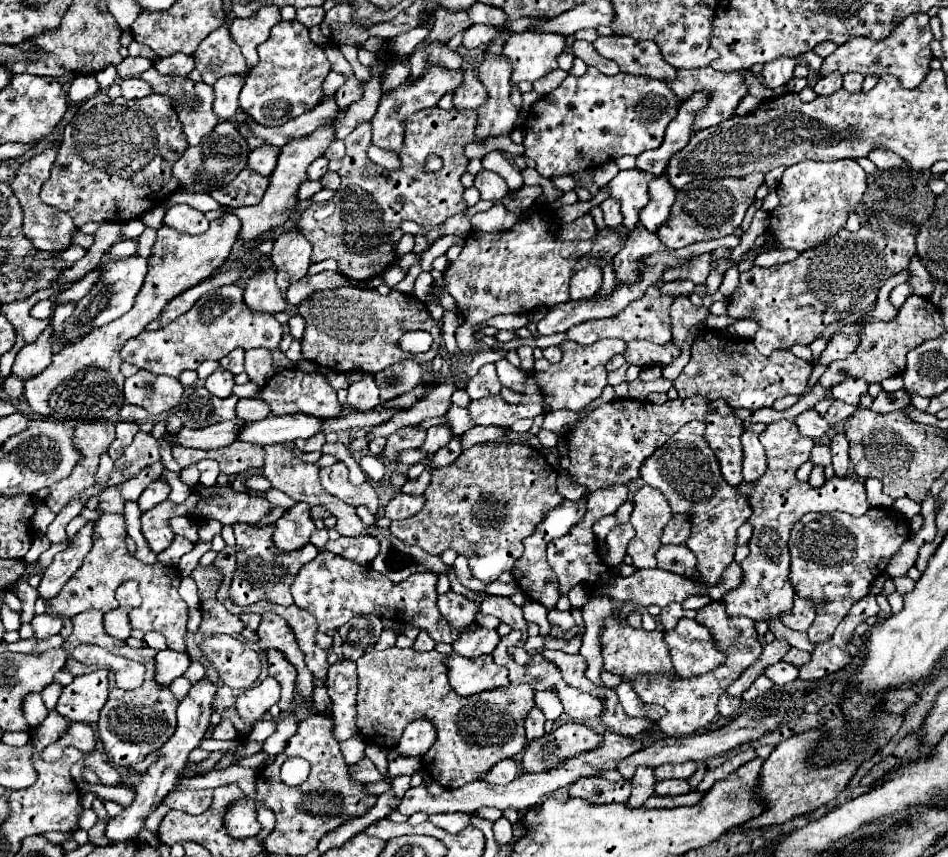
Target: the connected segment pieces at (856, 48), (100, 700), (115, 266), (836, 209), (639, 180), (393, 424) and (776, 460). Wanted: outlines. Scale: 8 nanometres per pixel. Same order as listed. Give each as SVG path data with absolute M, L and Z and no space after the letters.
M914 13L906 17L888 39L874 41L866 37L854 37L848 43L840 45L832 55L828 55L820 67L820 77L826 77L834 71L838 73L862 73L862 75L896 75L902 81L902 87L914 89L918 87L924 77L930 71L930 61L932 61L932 51L930 51L930 41L932 41L932 31L928 23L928 15L924 13Z
M100 669L82 677L76 677L68 687L64 687L56 711L68 721L96 723L98 713L108 699L108 671Z
M126 257L126 259L116 259L110 261L102 267L98 281L94 283L94 287L90 289L90 293L78 301L74 313L66 319L64 323L64 331L62 337L54 337L54 329L52 329L52 337L50 337L50 345L54 343L62 343L68 345L70 341L76 341L84 335L88 335L92 329L102 327L118 317L122 317L124 313L128 313L134 305L134 299L144 283L144 275L146 275L146 259L144 257Z
M838 159L830 163L802 161L786 167L776 191L780 205L770 213L770 249L786 247L802 253L846 227L848 213L860 205L866 191L866 173L854 159Z
M638 169L620 171L610 181L612 197L616 197L622 203L622 215L624 215L624 227L632 231L632 227L638 225L638 211L650 203L648 195L648 183L654 179L650 173L642 173Z
M440 383L430 395L426 395L424 399L420 399L420 401L414 405L414 409L396 413L396 415L394 415L392 419L388 419L386 423L374 427L374 429L366 435L368 443L370 443L372 439L376 439L376 437L388 437L390 433L394 433L394 431L398 431L398 429L402 429L402 427L406 427L406 425L418 425L418 423L422 423L422 421L428 419L428 417L446 415L448 409L450 409L450 405L452 405L450 397L452 397L452 393L454 393L458 387L460 387L460 385L456 385L456 383Z
M776 421L766 425L760 433L760 443L766 449L766 473L750 485L738 485L738 491L744 493L752 507L752 517L748 519L754 525L754 533L748 541L750 555L740 563L744 575L742 583L736 589L726 591L722 597L726 613L730 617L748 617L754 621L780 619L794 605L796 589L790 583L790 553L788 553L788 535L792 525L808 511L842 511L848 515L864 515L870 505L866 499L864 483L852 477L832 477L822 487L814 489L808 483L796 479L796 471L802 463L810 459L810 449L814 447L812 439L804 439L798 433L798 427L792 421Z

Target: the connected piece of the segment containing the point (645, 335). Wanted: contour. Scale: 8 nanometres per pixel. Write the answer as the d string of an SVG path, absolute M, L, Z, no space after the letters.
M650 287L650 291L646 291L646 295L642 295L642 299L636 299L634 303L630 303L630 307L626 307L626 311L620 311L618 315L610 317L610 319L594 319L594 321L586 321L582 325L572 327L566 335L570 341L576 341L580 345L592 345L598 339L606 339L606 337L616 337L622 341L632 341L632 339L644 339L644 341L652 341L652 343L668 343L672 339L672 323L670 323L670 315L668 309L674 303L676 297L670 295L662 295L658 287Z

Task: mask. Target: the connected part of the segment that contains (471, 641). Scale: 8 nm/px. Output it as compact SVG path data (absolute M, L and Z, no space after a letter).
M474 627L472 631L464 631L458 641L452 643L452 649L462 655L462 657L480 657L480 655L488 655L496 649L496 645L500 643L500 635L494 629L486 629L486 627Z

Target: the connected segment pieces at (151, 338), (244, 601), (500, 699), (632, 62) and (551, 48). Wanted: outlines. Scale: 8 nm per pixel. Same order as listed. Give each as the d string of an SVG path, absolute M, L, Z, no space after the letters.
M224 285L218 291L202 295L194 307L178 317L174 323L158 329L158 331L142 331L138 337L130 339L122 351L120 359L124 363L132 363L138 369L146 369L150 373L178 377L182 371L198 369L198 365L206 359L220 361L232 349L268 349L272 351L273 365L276 371L293 368L285 353L280 351L282 325L274 319L274 315L250 311L242 297L244 289L240 285Z
M246 523L234 525L238 569L236 569L232 587L230 587L232 603L246 607L246 605L256 603L260 599L266 599L266 601L272 601L272 603L278 603L278 605L284 605L284 607L292 605L290 587L292 587L298 571L302 569L302 565L312 561L318 555L318 549L312 543L308 543L300 551L278 553L274 543L272 543L272 533L274 533L274 525L270 525L266 529L256 529L256 527L246 525Z
M386 649L386 651L370 651L362 655L358 665L358 701L356 701L356 723L358 723L358 735L364 737L368 743L376 743L384 749L392 749L408 723L416 719L428 719L434 723L436 729L436 741L430 747L430 751L422 757L424 769L432 775L436 783L440 783L444 789L458 789L466 783L478 781L486 771L490 771L498 761L516 757L526 747L526 733L524 733L524 721L526 711L534 707L534 689L528 683L522 685L510 685L504 689L492 689L488 693L478 693L472 697L462 697L452 691L448 681L448 669L443 663L445 655L438 651L418 653L412 649Z
M598 37L594 47L606 59L616 61L624 73L670 81L676 77L676 69L662 59L662 53L654 41L638 41L632 37Z
M514 33L504 47L504 55L512 65L512 81L536 81L558 69L558 55L564 53L566 37L558 33Z

